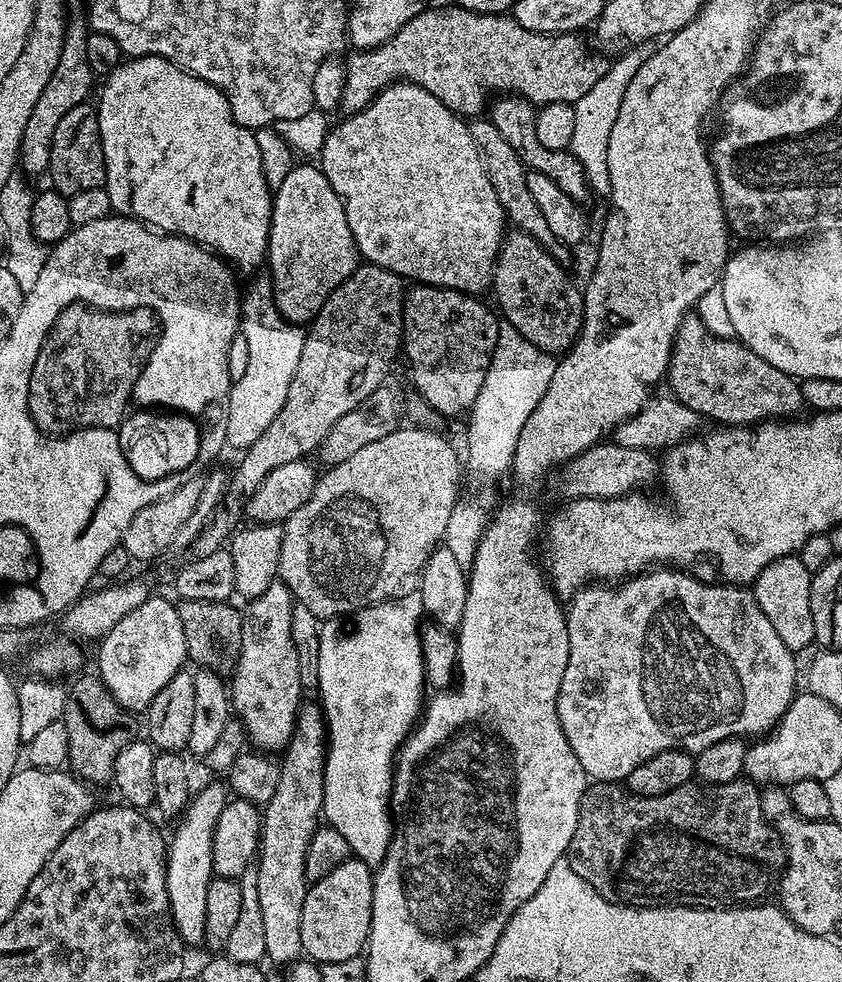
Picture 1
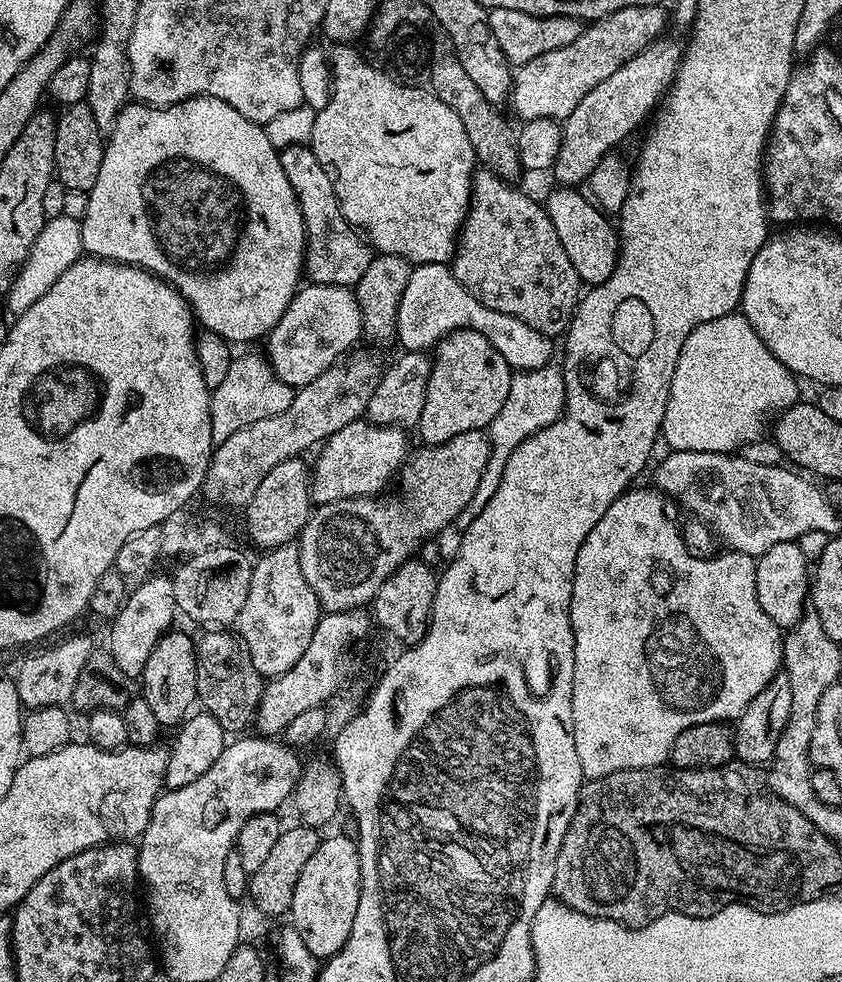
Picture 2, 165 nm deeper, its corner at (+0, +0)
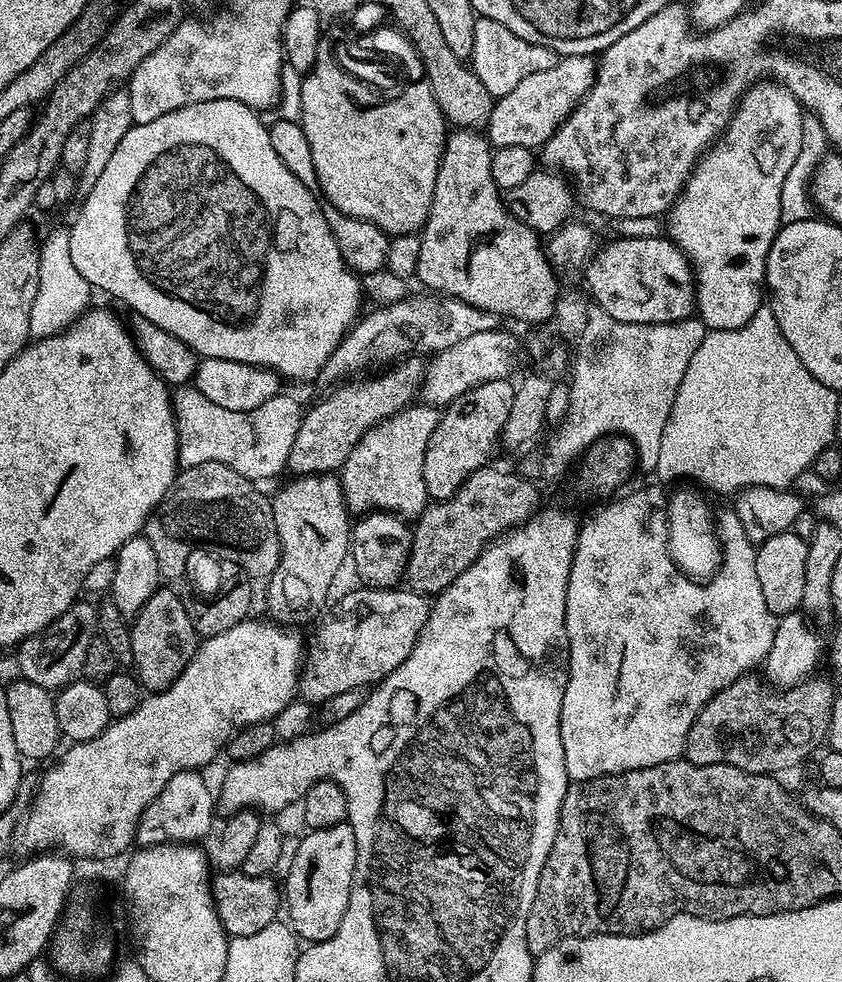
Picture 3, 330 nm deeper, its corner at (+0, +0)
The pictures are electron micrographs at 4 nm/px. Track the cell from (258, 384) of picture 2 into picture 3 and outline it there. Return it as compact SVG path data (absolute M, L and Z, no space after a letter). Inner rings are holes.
M193 386L177 387L170 399L176 419L181 469L198 466L202 462L222 462L253 482L268 480L287 469L288 455L300 425L302 408L298 405L271 402L252 412L235 413L208 401Z

